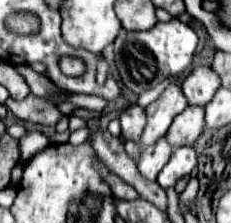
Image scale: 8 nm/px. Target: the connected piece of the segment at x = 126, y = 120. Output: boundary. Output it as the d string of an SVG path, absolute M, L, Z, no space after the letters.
M132 105L126 111L122 111L120 115L120 125L122 125L122 135L126 139L138 141L140 133L146 125L146 117L144 117L144 109L140 105Z

